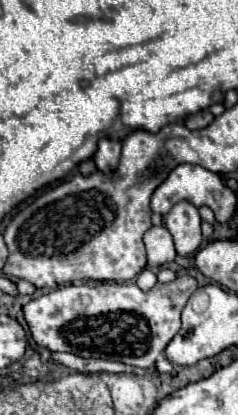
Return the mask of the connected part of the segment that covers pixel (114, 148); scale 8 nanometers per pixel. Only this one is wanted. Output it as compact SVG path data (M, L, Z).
M102 138L98 142L98 152L94 154L94 160L96 160L96 166L100 168L100 172L112 172L116 168L118 158L120 158L120 148L122 148L120 140Z

